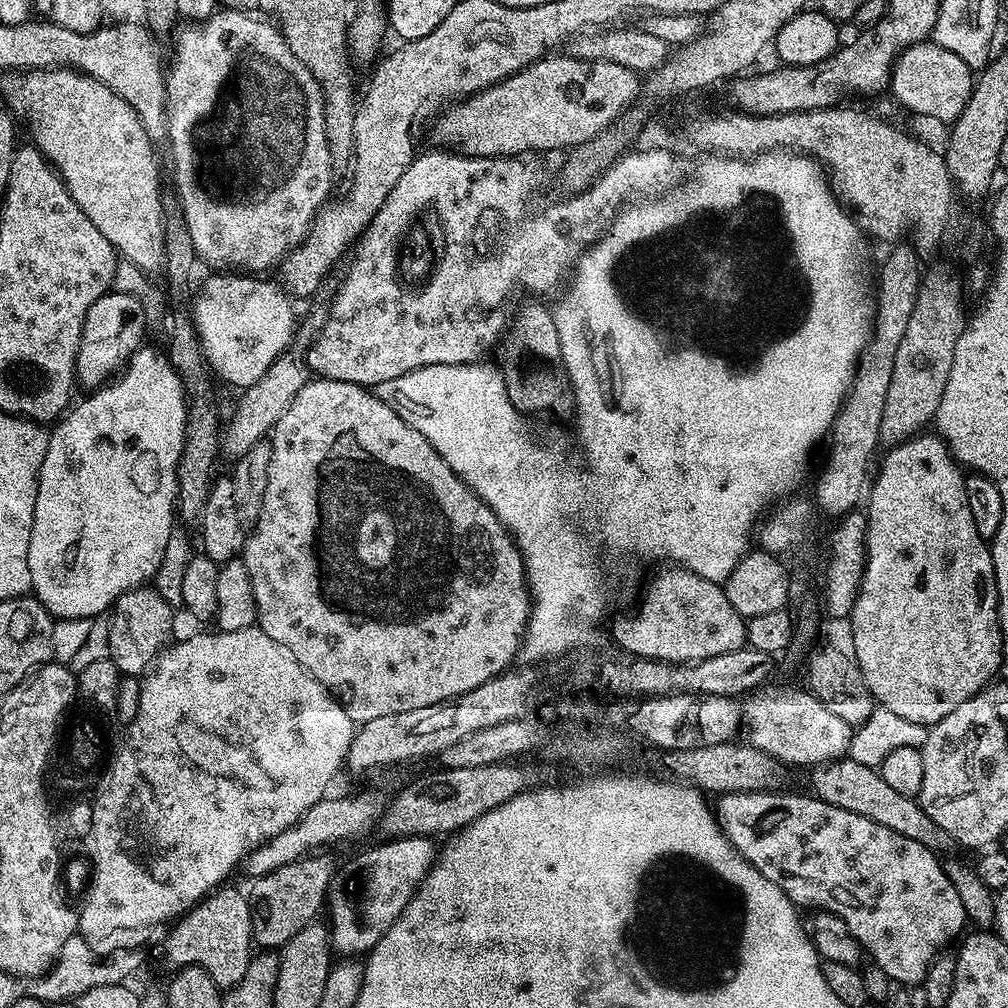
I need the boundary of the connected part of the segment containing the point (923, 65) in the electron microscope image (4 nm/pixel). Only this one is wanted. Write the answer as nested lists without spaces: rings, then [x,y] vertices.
[[[934,42],[915,44],[904,51],[892,65],[890,93],[904,108],[929,116],[932,120],[957,120],[972,93],[974,72],[958,54],[950,54]]]

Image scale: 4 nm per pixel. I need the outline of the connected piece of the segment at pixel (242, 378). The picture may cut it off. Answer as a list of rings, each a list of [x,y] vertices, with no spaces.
[[[212,274],[201,286],[200,293],[195,293],[195,298],[190,315],[203,349],[203,358],[216,376],[222,376],[226,383],[233,384],[237,390],[253,386],[270,370],[278,357],[293,347],[292,335],[295,337],[298,332],[298,315],[292,309],[293,301],[289,293],[279,283],[267,284],[264,278],[252,274]]]

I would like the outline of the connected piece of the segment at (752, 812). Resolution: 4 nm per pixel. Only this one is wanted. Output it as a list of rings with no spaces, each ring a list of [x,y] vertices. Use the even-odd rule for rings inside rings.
[[[788,791],[723,793],[717,799],[720,801],[714,804],[714,815],[717,824],[720,826],[720,831],[735,846],[738,854],[742,854],[742,858],[746,858],[746,862],[750,862],[763,876],[770,878],[770,882],[774,882],[774,886],[781,888],[790,897],[793,904],[797,906],[809,904],[809,909],[838,914],[846,922],[846,926],[850,926],[850,934],[854,934],[854,938],[858,938],[860,947],[864,949],[870,960],[872,956],[873,961],[871,963],[875,967],[882,969],[897,985],[923,985],[928,968],[931,966],[933,960],[949,947],[948,943],[952,939],[955,941],[965,931],[964,924],[966,925],[962,898],[958,898],[958,890],[954,890],[950,878],[946,878],[941,857],[937,853],[927,849],[921,842],[906,838],[903,834],[896,834],[889,827],[879,825],[878,822],[871,821],[870,818],[863,817],[862,814],[856,814],[851,810],[840,809],[836,805],[831,805],[830,802],[820,800],[819,797],[813,794],[795,796],[794,793]]]

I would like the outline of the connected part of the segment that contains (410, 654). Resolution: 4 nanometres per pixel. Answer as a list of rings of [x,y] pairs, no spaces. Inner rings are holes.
[[[312,378],[302,386],[302,390],[298,394],[294,395],[289,408],[278,418],[275,428],[270,432],[270,441],[273,457],[270,458],[269,478],[266,482],[265,498],[262,499],[261,516],[255,527],[247,533],[242,547],[242,559],[250,574],[250,586],[254,586],[256,624],[266,634],[270,634],[270,638],[274,638],[274,642],[278,642],[278,646],[282,646],[288,651],[319,684],[330,690],[331,695],[335,696],[336,701],[346,710],[346,714],[350,714],[353,722],[365,724],[370,722],[370,718],[382,718],[385,714],[402,714],[402,710],[418,710],[421,706],[434,706],[443,700],[452,700],[500,675],[511,665],[508,663],[515,656],[521,655],[524,634],[528,630],[528,616],[532,612],[532,597],[528,591],[528,577],[524,575],[524,554],[520,550],[519,543],[514,539],[513,533],[509,532],[496,517],[494,510],[490,510],[487,502],[480,500],[475,490],[468,486],[444,461],[442,454],[438,454],[438,450],[434,450],[434,446],[418,430],[414,430],[414,427],[408,425],[386,402],[380,400],[375,391],[366,389],[361,384]]]

